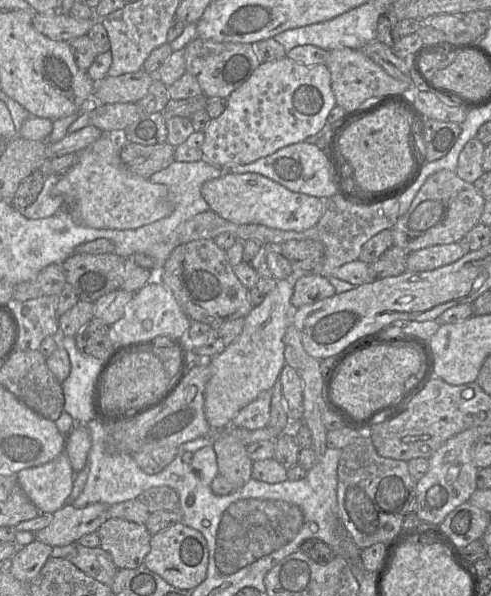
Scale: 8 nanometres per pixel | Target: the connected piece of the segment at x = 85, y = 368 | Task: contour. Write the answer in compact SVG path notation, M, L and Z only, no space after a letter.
M58 331L59 347L68 353L71 371L61 382L64 394L64 412L68 413L76 424L87 424L94 419L92 414L93 392L107 358L99 359L86 354L77 347L75 337L62 335Z

